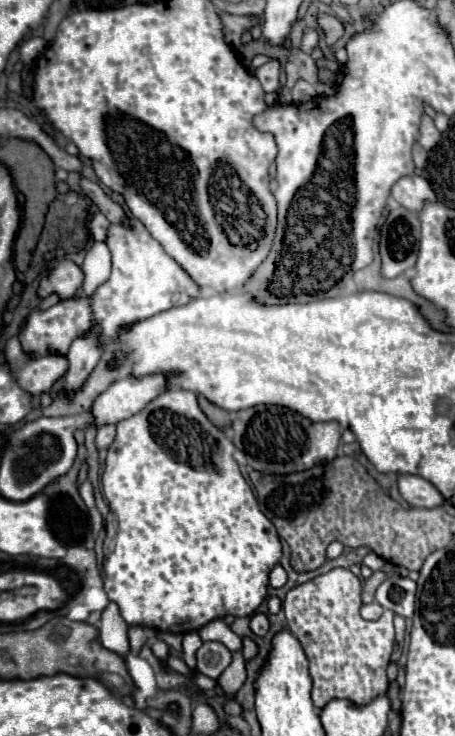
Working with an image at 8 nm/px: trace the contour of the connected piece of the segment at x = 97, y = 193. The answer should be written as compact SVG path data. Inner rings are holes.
M82 179L80 185L82 185L82 191L92 199L92 203L96 203L96 207L108 217L110 223L118 223L118 225L130 227L130 219L126 217L124 209L118 203L114 203L96 183L92 183L88 179Z

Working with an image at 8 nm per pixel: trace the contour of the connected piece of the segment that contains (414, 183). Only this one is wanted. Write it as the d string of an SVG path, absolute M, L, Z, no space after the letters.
M420 175L402 177L392 187L392 197L410 211L420 211L424 201L436 201L434 191L430 189L428 181Z

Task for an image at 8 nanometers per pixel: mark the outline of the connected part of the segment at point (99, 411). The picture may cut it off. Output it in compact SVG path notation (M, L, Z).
M148 375L142 379L126 377L120 381L114 381L104 393L96 397L92 403L92 419L94 427L100 429L108 423L124 421L126 417L132 417L134 413L142 411L152 399L156 399L164 389L164 375Z

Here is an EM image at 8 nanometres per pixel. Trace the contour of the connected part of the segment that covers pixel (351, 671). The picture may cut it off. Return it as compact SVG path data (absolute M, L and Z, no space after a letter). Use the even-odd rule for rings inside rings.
M334 567L286 593L288 631L302 643L310 661L316 709L322 709L332 699L350 699L364 705L388 691L386 669L394 649L394 613L386 611L378 621L364 621L358 613L362 605L360 595L360 579L344 567Z

